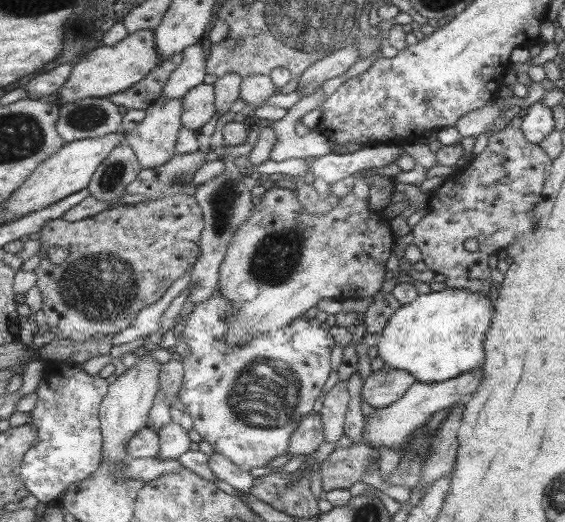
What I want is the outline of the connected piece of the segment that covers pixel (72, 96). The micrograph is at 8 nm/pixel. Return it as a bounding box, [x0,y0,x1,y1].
[56,29,161,106]

